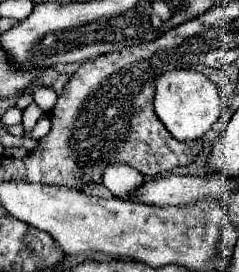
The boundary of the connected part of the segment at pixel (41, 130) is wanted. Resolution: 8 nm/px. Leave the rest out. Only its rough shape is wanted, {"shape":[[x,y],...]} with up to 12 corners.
{"shape":[[45,115],[37,121],[33,131],[25,131],[23,137],[41,139],[49,133],[51,121]]}

